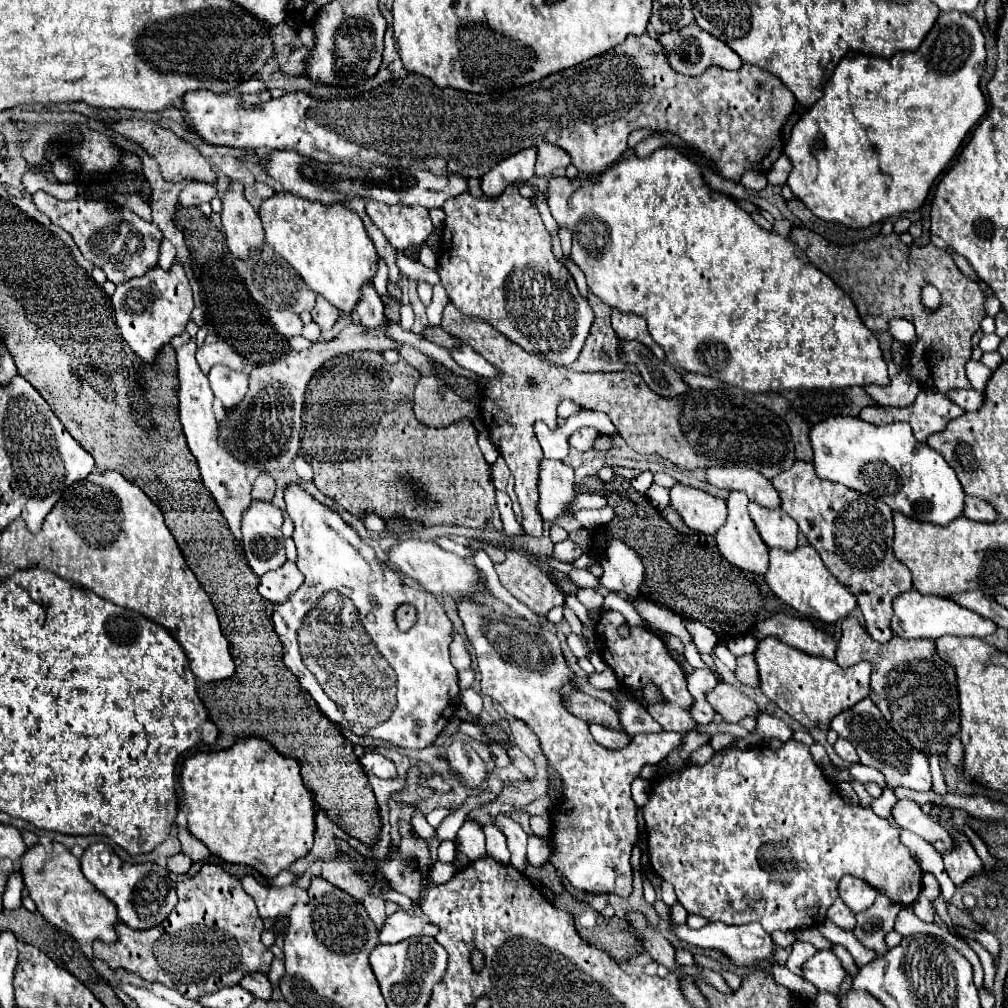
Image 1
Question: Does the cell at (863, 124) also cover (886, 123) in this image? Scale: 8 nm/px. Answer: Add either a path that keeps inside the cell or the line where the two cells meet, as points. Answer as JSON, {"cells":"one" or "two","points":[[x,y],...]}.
{"cells":"one","points":[[875,117]]}

